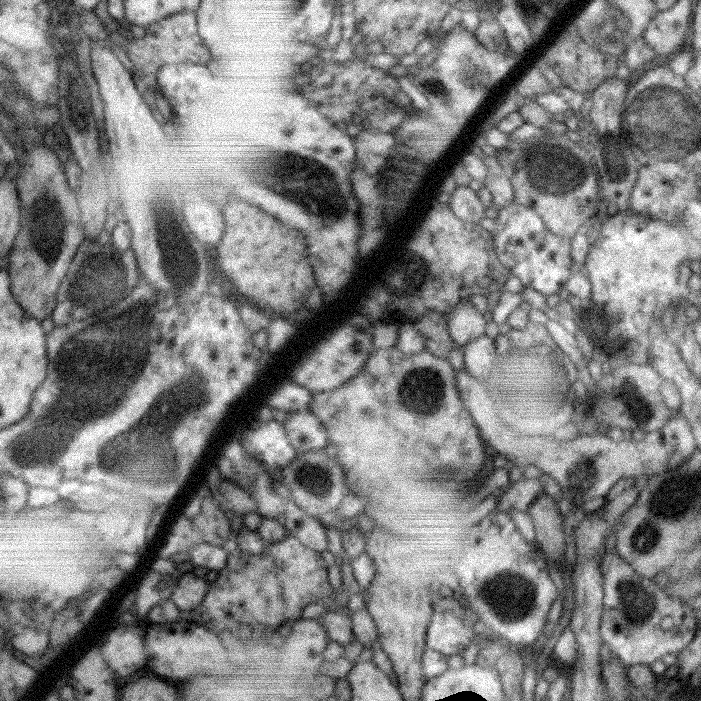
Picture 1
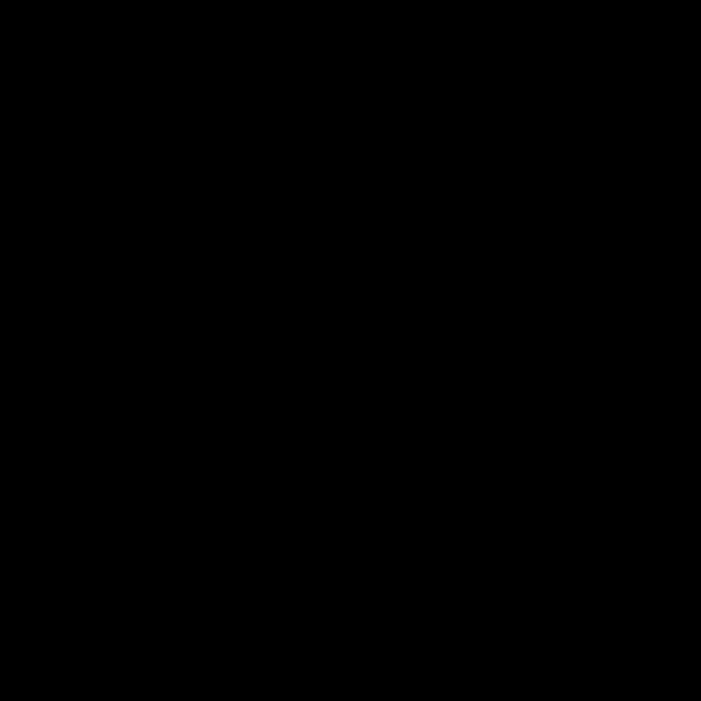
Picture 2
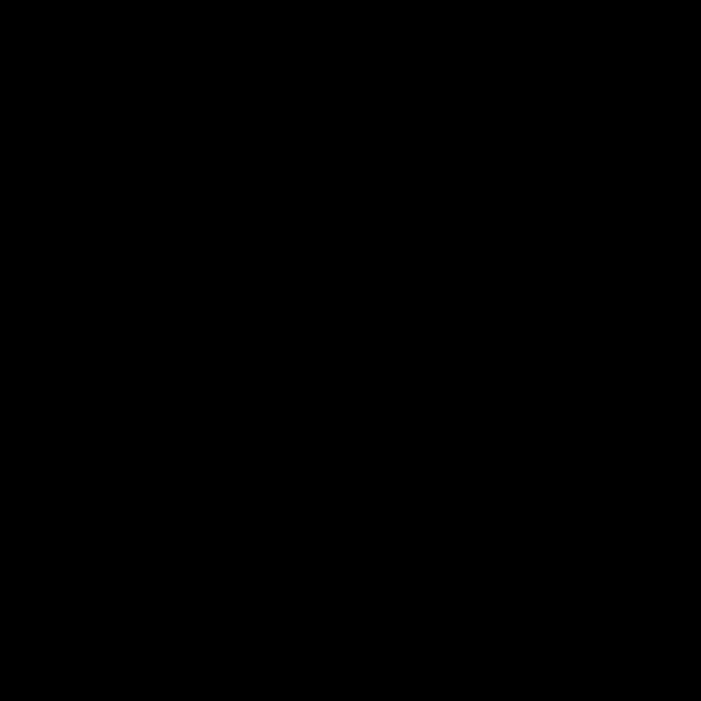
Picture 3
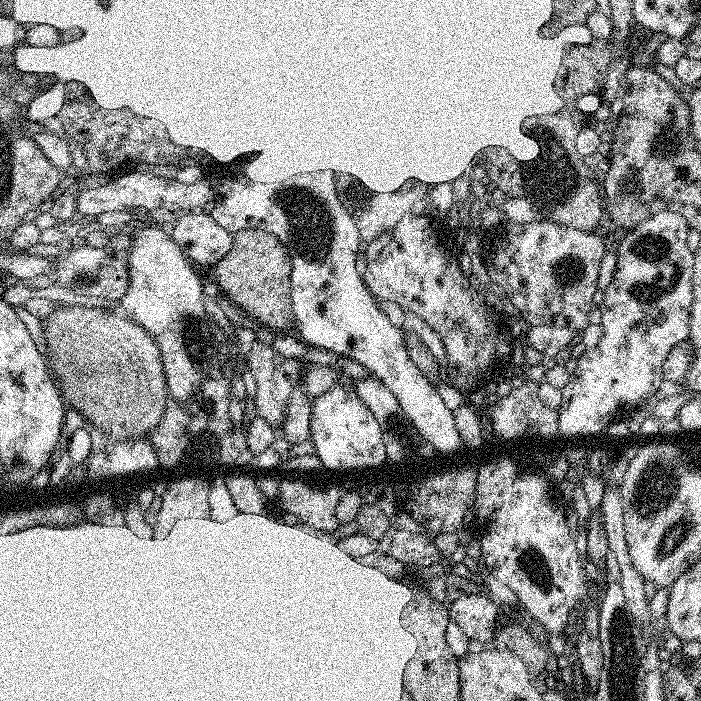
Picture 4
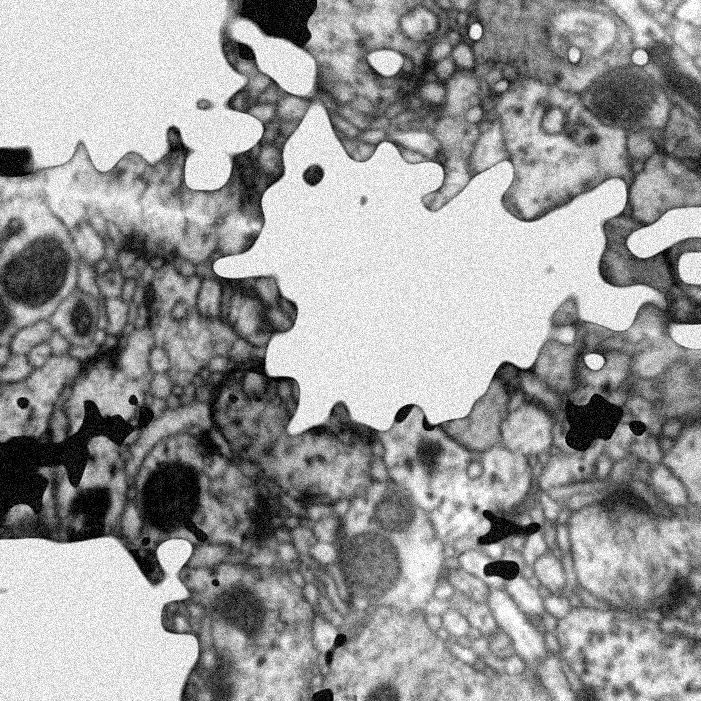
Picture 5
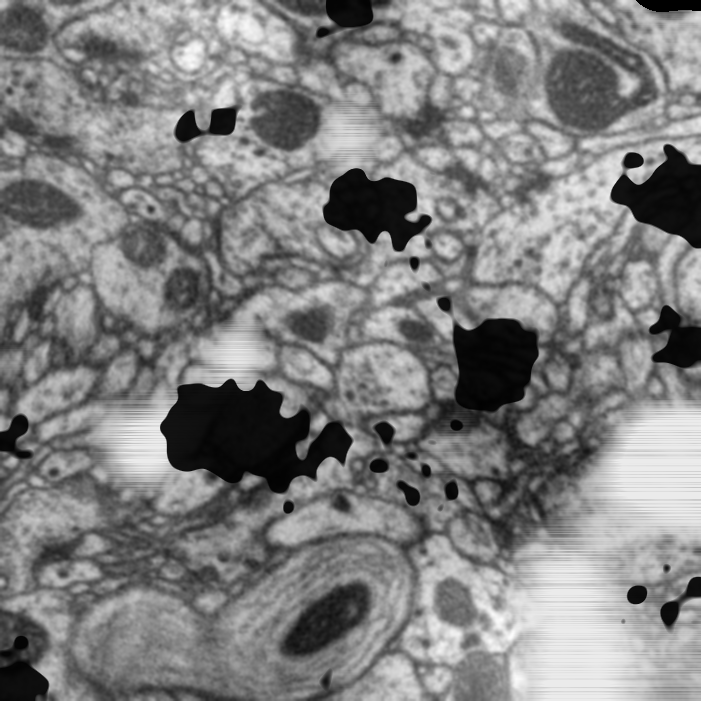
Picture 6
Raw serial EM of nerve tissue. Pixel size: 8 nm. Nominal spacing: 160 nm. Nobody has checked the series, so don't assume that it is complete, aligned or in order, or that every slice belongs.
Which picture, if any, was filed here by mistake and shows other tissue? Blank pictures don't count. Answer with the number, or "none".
none

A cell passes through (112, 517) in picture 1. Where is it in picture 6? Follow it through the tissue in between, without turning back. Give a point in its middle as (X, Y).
(472, 534)

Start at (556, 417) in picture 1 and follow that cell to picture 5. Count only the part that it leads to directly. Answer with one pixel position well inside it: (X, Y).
(189, 344)

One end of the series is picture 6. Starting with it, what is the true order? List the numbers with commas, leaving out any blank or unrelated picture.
6, 5, 4, 1

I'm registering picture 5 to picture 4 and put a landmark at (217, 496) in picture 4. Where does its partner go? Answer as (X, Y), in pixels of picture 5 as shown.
(429, 154)

